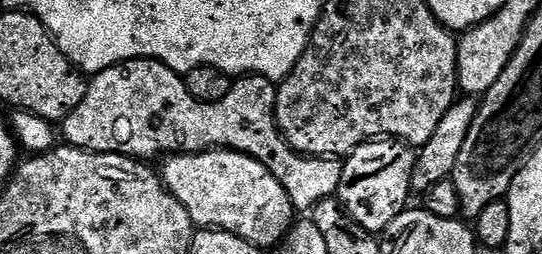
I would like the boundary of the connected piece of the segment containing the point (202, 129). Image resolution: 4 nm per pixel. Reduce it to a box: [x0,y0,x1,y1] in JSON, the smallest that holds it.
[63,57,342,211]

